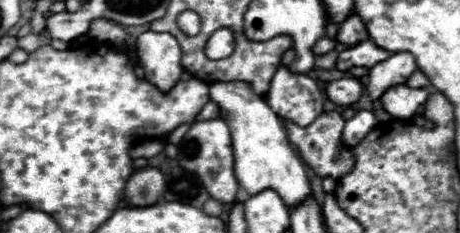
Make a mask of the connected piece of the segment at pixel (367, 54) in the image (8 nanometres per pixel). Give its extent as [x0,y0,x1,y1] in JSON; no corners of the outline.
[337,39,391,71]

